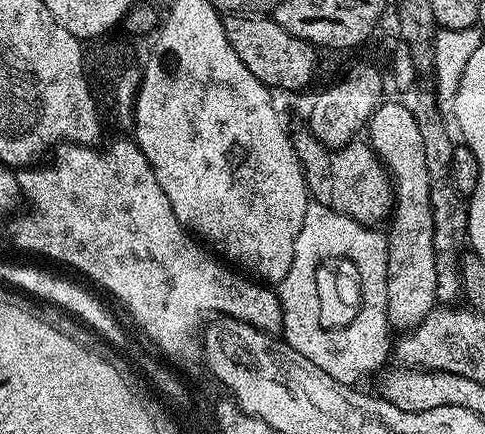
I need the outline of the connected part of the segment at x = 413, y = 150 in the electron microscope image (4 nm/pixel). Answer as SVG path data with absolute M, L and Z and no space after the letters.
M385 100L380 103L378 109L371 114L368 119L367 125L367 136L368 143L371 148L378 155L380 161L388 170L388 173L392 179L392 185L395 188L396 195L396 205L393 210L393 215L391 218L391 225L393 224L391 230L389 229L388 233L388 242L387 242L387 262L386 262L386 292L387 292L387 320L388 325L392 329L399 329L399 332L406 332L408 330L413 330L428 315L428 312L433 310L437 304L436 296L436 260L435 260L435 249L433 248L433 232L435 231L435 225L433 224L433 214L432 214L432 202L431 202L431 189L429 188L429 168L426 167L426 155L425 155L425 144L422 143L422 135L420 130L417 127L417 122L413 118L413 114L409 112L406 103L400 102L390 102L390 100Z

